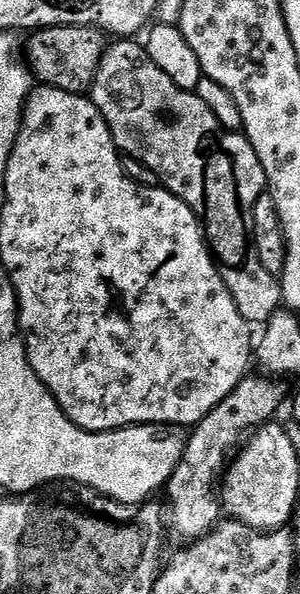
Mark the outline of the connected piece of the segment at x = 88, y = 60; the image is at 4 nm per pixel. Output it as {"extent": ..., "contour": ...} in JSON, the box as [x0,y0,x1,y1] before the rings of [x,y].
{"extent":[26,26,105,96],"contour":[[[58,26],[42,28],[31,33],[26,63],[35,79],[41,85],[66,90],[70,94],[83,96],[91,93],[92,83],[98,74],[98,66],[104,57],[105,33],[90,26]]]}

